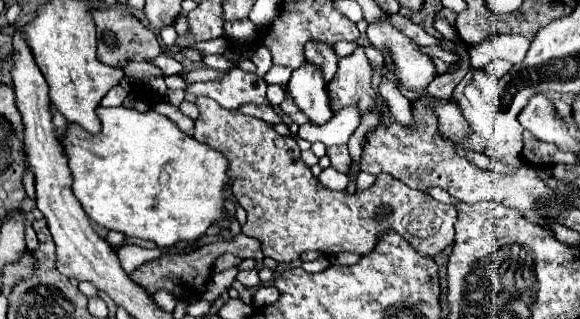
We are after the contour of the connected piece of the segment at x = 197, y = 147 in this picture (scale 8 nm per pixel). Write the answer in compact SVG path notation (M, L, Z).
M100 106L98 118L102 122L102 130L98 134L82 132L78 124L66 124L66 132L60 136L60 144L74 178L72 192L90 220L130 238L152 240L164 248L182 240L196 240L212 226L212 222L222 218L222 190L230 184L230 178L226 176L226 158L220 152L214 152L206 144L186 136L172 120L154 110L138 112L124 106Z

